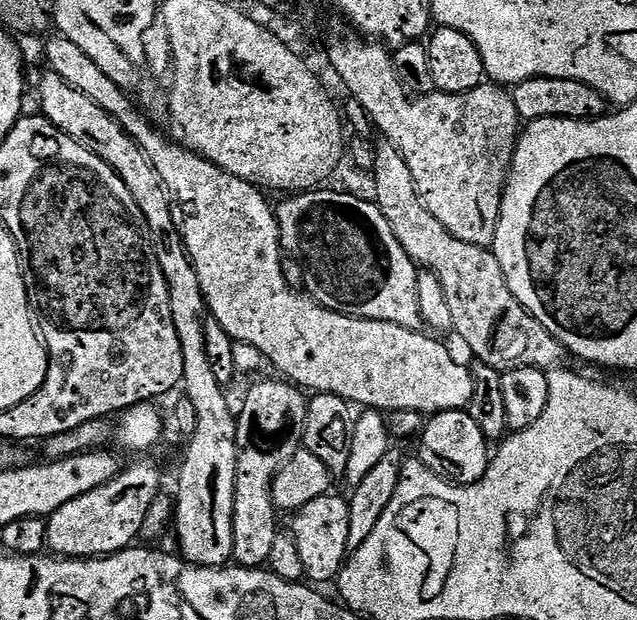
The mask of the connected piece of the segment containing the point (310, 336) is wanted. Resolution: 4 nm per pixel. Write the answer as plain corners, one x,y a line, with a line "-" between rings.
54,34
54,39
49,39
45,43
45,59
48,70
59,73
59,77
63,77
63,81
67,81
67,85
71,85
75,89
79,89
79,93
87,93
87,97
91,97
91,101
95,101
95,105
99,105
99,109
103,109
107,113
111,113
111,117
115,117
115,121
119,121
119,125
123,125
125,132
132,137
135,145
139,145
139,149
143,149
147,153
147,157
151,161
151,165
155,165
155,169
159,173
159,177
163,177
165,188
169,190
171,202
174,206
173,215
177,218
177,222
181,228
181,236
185,242
187,253
191,257
191,261
195,265
195,273
199,273
199,285
203,289
203,297
208,314
215,321
219,321
219,325
223,325
223,329
227,329
227,333
232,337
234,343
246,343
247,345
255,345
255,349
259,349
259,353
267,361
268,366
278,367
282,371
284,378
288,382
304,389
309,393
320,393
322,395
338,395
343,397
349,403
356,405
361,409
372,409
382,413
396,413
398,411
420,411
422,416
432,417
438,411
459,411
468,408
471,401
471,393
473,392
473,372
468,366
464,367
443,344
440,343
440,338
434,337
429,333
421,331
412,331
406,327
400,327
394,323
387,321
371,321
370,319
356,319
350,315
344,315
338,311
332,311
326,307
320,307
317,302
310,299
308,294
301,291
293,291
287,285
287,281
283,277
283,252
281,249
281,234
279,233
279,225
277,224
277,213
274,204
268,203
266,192
260,187
254,187
252,183
243,181
239,177
235,177
231,173
221,170
209,160
201,155
197,155
194,151
189,151
180,143
174,141
168,134
165,135
161,131
156,131
149,124
149,119
132,103
130,92
124,91
119,85
115,85
115,81
111,81
111,77
107,77
107,73
103,73
103,69
99,69
99,65
95,65
95,61
91,61
91,57
87,57
87,53
83,53
83,49
79,49
79,45
75,45
75,41
67,41
64,35

